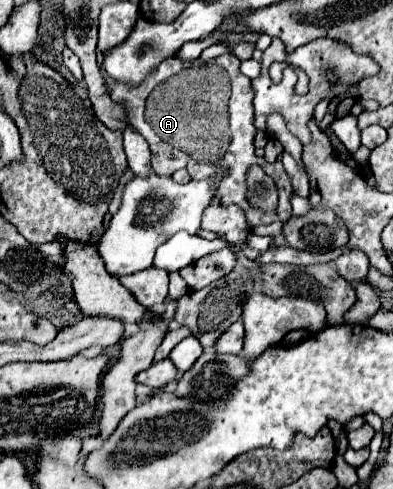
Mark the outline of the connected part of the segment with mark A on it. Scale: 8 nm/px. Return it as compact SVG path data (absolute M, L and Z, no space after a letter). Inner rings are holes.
M233 52L217 56L211 62L181 62L173 56L167 58L143 86L123 86L117 82L111 90L111 98L125 108L129 126L149 142L153 150L151 166L157 174L167 176L177 168L185 168L189 176L197 180L225 174L215 188L215 198L221 206L237 204L245 212L249 228L275 220L287 222L291 218L291 178L281 161L269 164L265 158L255 156L253 88L239 66L241 60ZM251 164L263 166L265 173L275 178L279 197L275 214L253 210L245 198L245 172Z

